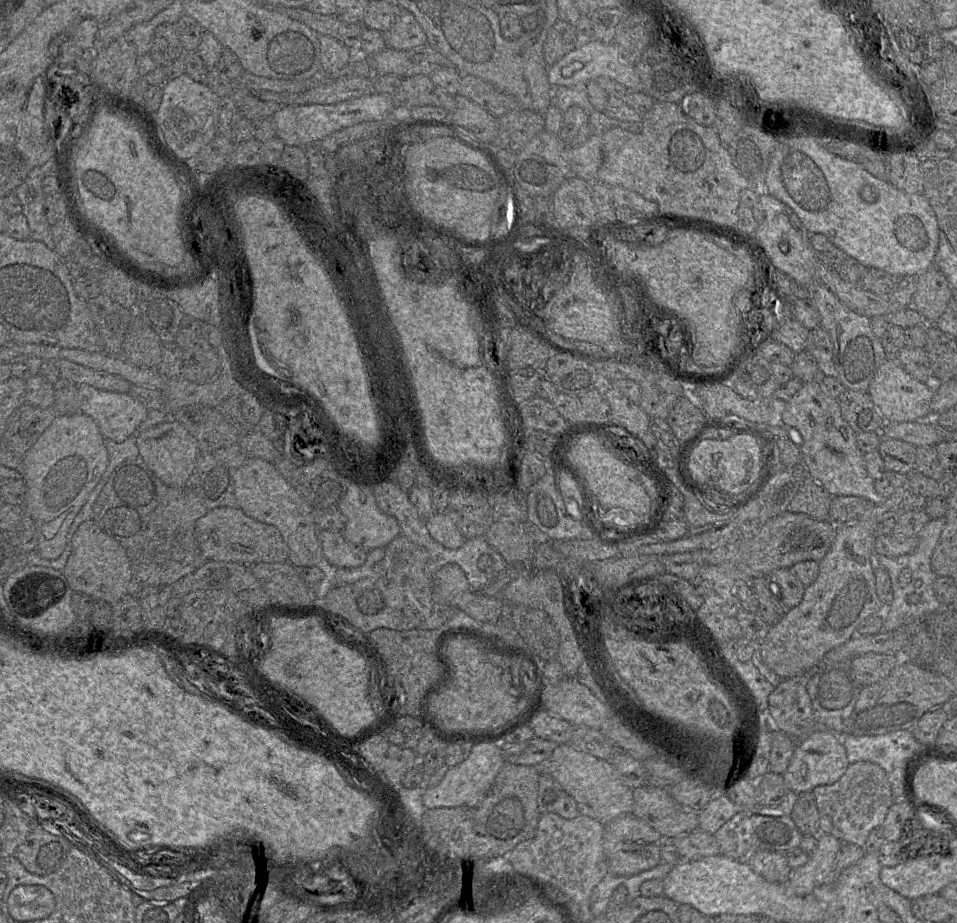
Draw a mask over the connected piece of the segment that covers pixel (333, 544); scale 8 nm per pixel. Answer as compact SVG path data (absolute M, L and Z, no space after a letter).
M318 531L325 566L352 568L363 565L368 551L347 541L340 531Z

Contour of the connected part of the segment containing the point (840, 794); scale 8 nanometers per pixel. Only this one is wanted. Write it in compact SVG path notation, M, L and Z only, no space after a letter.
M867 761L850 764L844 775L834 784L817 786L812 790L819 815L819 832L829 834L842 843L863 847L869 833L880 828L894 803L886 772Z

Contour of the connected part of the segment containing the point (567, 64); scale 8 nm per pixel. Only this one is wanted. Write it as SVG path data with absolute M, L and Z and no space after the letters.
M594 38L581 41L578 47L548 67L548 81L552 87L570 87L578 83L588 83L601 76L614 79L625 86L628 91L643 91L643 84L635 66L624 58L614 42L604 43Z

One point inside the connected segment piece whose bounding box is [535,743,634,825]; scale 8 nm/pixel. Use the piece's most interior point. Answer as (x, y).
(594, 784)

